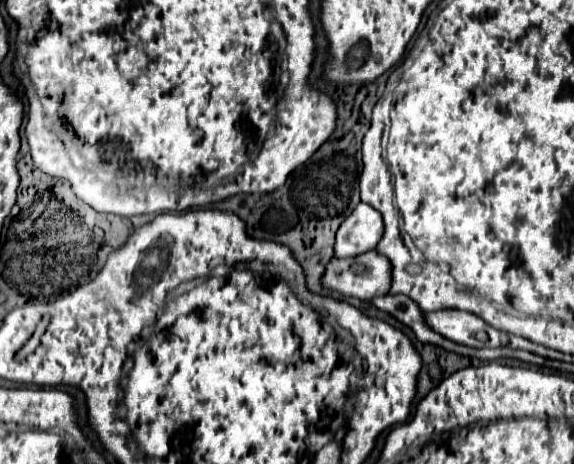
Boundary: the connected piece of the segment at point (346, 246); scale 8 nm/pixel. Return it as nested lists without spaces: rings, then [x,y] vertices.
[[[359,204],[351,218],[343,222],[337,230],[335,242],[335,258],[349,258],[369,250],[375,250],[379,240],[383,238],[383,220],[381,214],[367,204]]]

